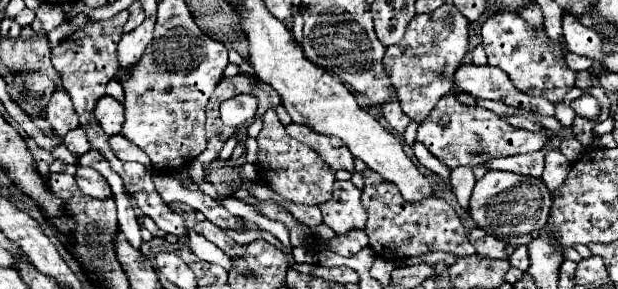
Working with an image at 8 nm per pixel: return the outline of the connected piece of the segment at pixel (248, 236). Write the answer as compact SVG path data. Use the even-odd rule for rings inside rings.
M223 230L226 235L231 237L236 243L245 245L248 244L258 238L265 239L268 243L271 243L278 249L281 249L284 253L288 251L288 249L270 232L265 230L246 230L242 232L238 232L235 230Z

